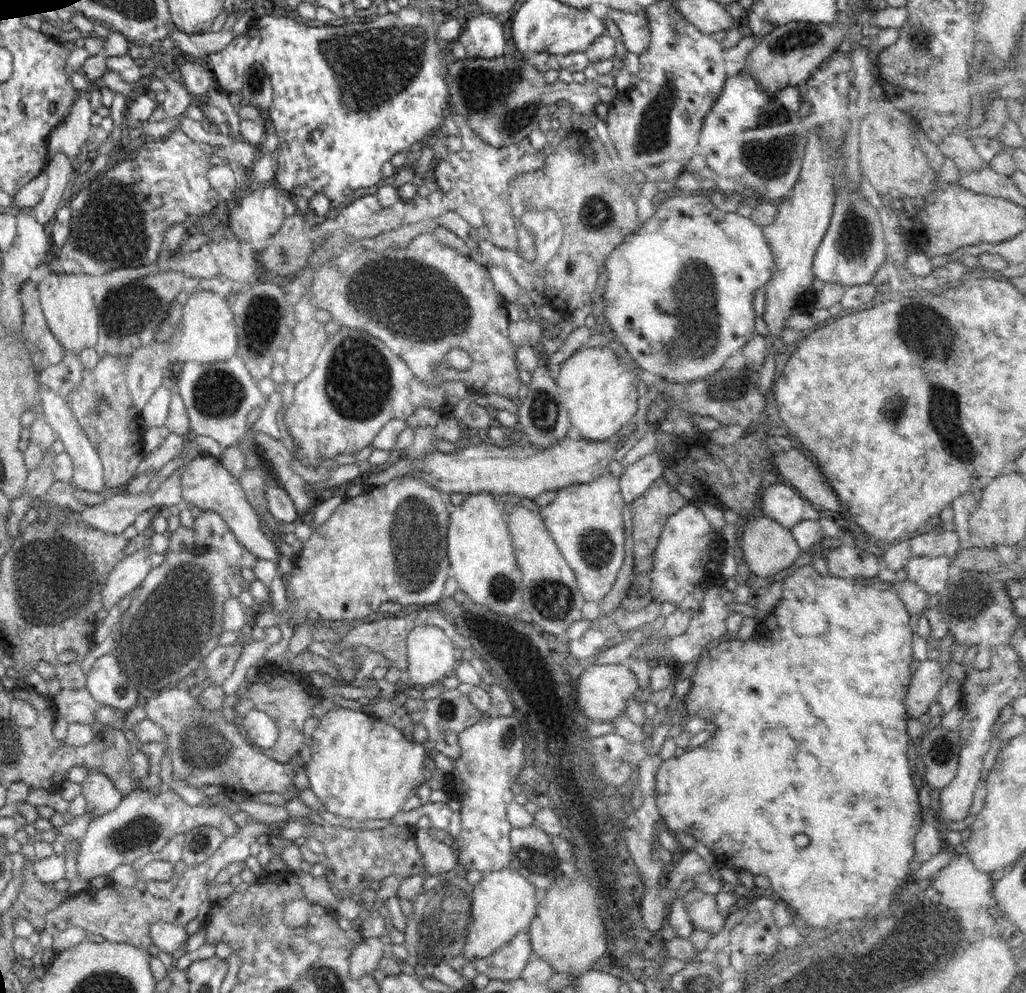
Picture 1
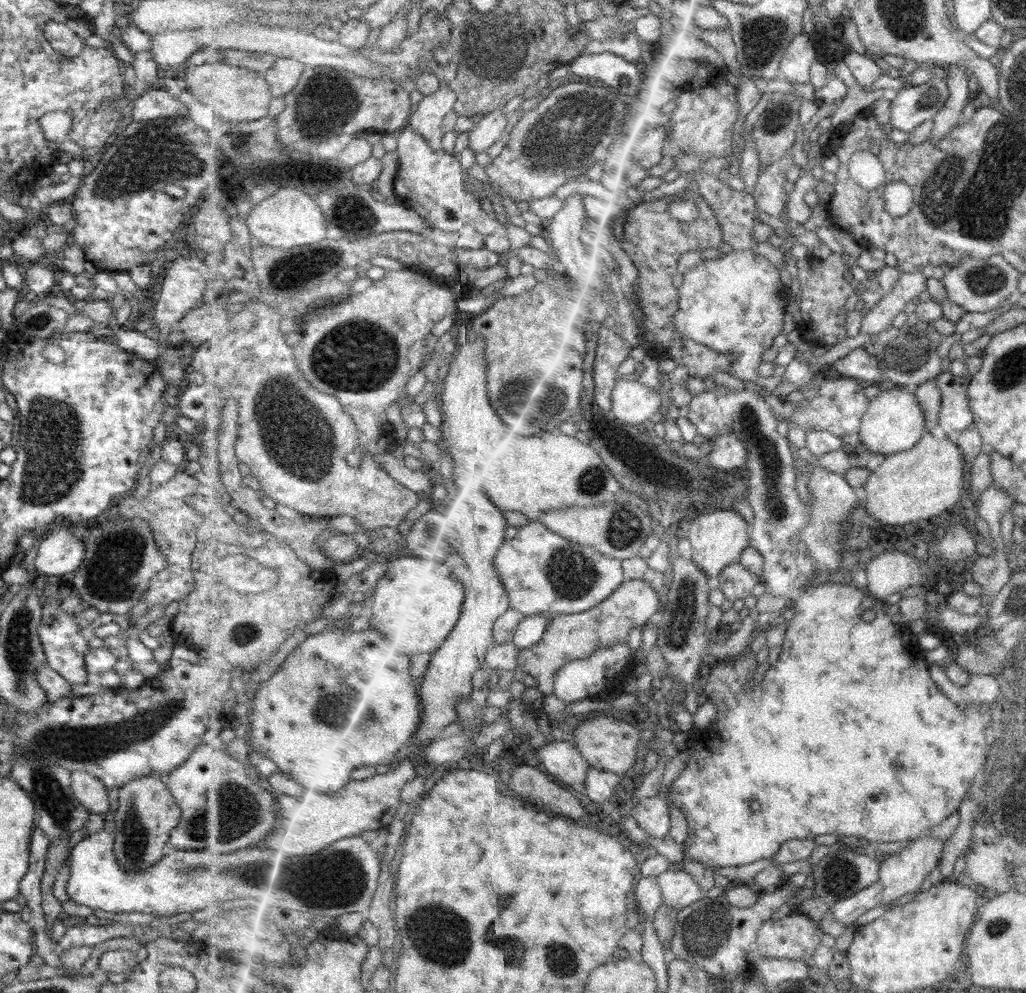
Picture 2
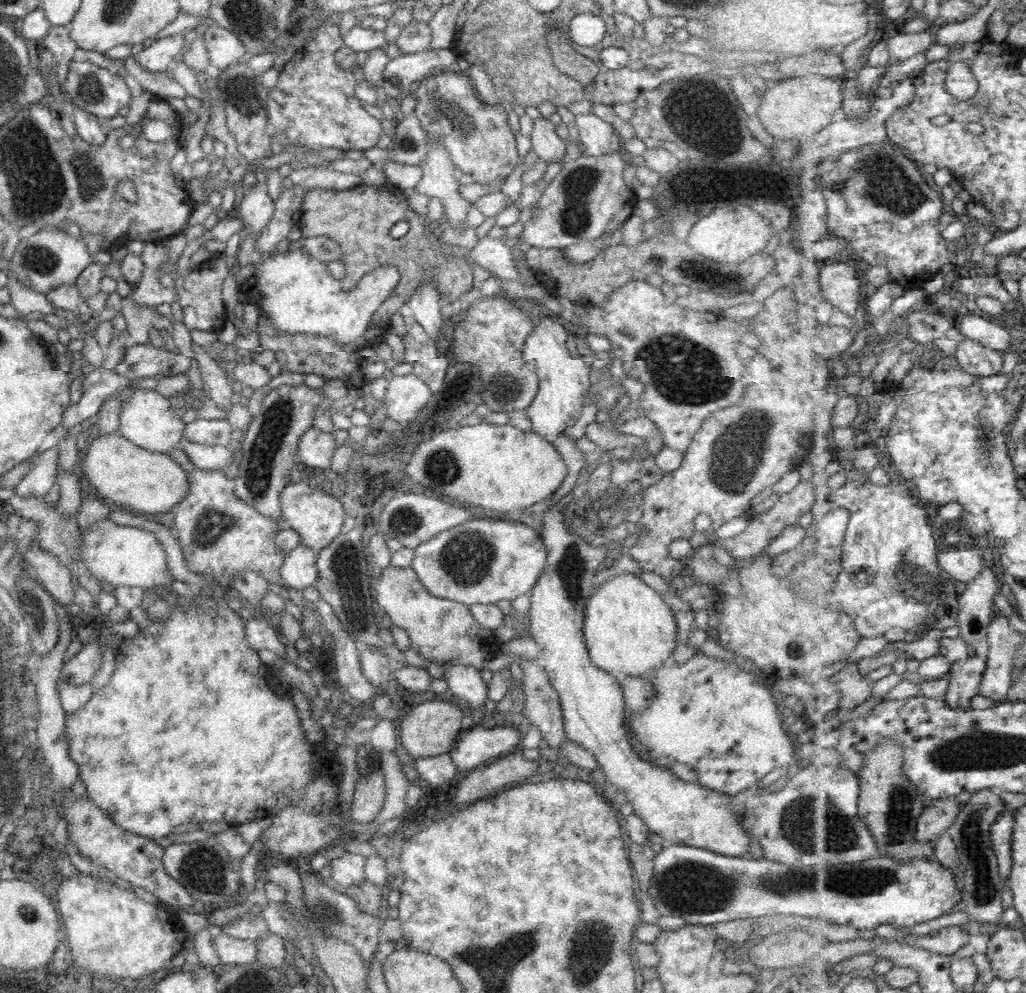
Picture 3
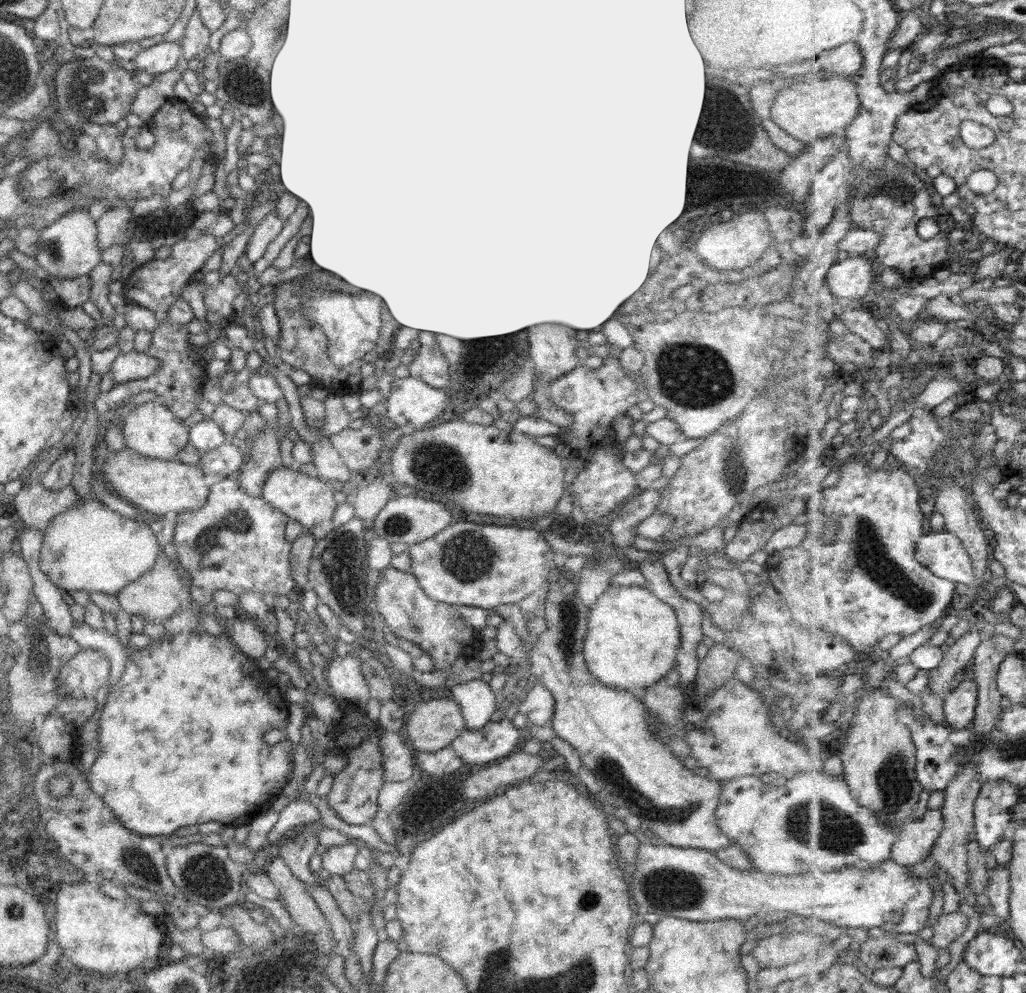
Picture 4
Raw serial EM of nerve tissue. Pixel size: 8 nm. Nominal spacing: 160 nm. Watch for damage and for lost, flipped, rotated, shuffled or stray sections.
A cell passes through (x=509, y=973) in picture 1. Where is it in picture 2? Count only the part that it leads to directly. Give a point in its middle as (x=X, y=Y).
(x=955, y=418)

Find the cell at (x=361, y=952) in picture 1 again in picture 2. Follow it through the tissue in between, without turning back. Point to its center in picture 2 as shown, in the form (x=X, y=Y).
(x=879, y=320)

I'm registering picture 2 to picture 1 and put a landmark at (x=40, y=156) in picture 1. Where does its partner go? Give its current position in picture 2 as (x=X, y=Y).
(x=79, y=96)

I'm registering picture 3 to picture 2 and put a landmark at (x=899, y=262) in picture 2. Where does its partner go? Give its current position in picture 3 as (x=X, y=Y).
(x=119, y=250)

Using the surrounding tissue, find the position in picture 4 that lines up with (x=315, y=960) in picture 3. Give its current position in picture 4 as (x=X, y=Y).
(x=309, y=960)

